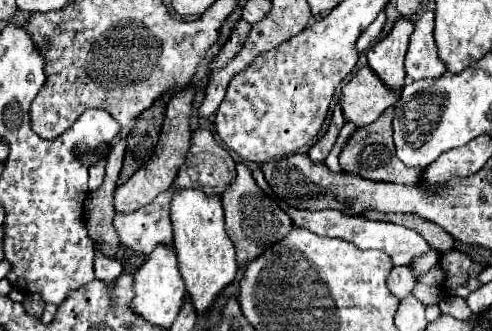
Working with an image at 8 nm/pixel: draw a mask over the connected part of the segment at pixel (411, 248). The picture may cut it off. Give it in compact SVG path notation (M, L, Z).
M255 169L255 171L253 171L253 179L257 181L257 185L259 185L265 193L269 193L269 196L278 203L283 211L290 215L291 219L293 219L293 223L295 223L297 227L305 227L305 229L313 231L315 235L339 237L339 239L345 239L345 241L353 243L353 245L359 247L359 249L381 249L381 251L385 251L385 253L391 257L393 265L411 265L411 261L413 261L415 257L419 257L421 253L425 253L425 251L429 249L429 245L425 243L423 237L419 237L419 233L407 229L407 227L401 227L401 225L383 223L383 221L369 221L369 219L365 219L365 217L361 217L361 215L359 215L359 217L357 217L357 215L349 217L349 215L343 215L341 211L331 211L331 209L329 209L329 211L309 211L289 207L289 205L276 197L273 191L269 189L267 181L263 179L261 169Z

